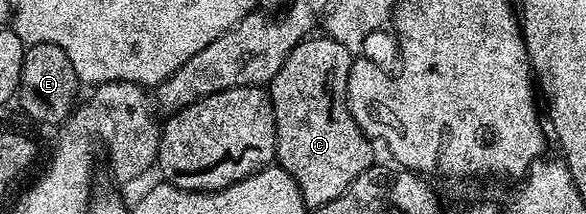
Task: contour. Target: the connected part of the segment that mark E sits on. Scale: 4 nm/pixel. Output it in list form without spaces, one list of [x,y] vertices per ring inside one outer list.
[[[36,44],[26,47],[24,64],[18,81],[16,102],[34,122],[43,122],[46,126],[61,127],[74,112],[79,101],[80,83],[76,76],[76,68],[72,68],[72,60],[64,53],[64,48],[56,48],[56,44]]]

